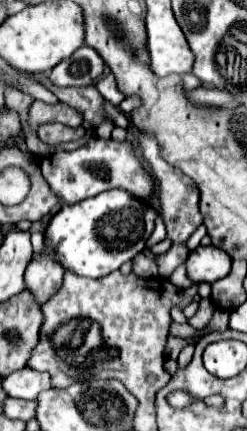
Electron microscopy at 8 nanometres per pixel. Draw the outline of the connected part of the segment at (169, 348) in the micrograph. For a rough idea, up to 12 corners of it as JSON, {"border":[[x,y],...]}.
{"border":[[170,337],[166,343],[166,357],[178,359],[188,343],[198,343],[198,337],[178,339]]}

